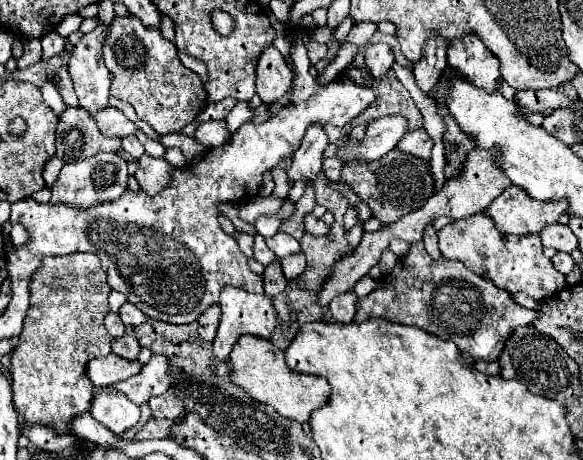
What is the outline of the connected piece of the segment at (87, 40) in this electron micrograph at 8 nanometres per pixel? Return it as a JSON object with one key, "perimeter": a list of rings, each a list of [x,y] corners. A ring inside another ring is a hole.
{"perimeter":[[[99,23],[93,33],[83,35],[83,39],[73,47],[73,55],[69,59],[69,75],[73,79],[79,105],[87,109],[89,115],[109,107],[111,75],[101,61],[101,45],[105,35],[107,27]]]}

